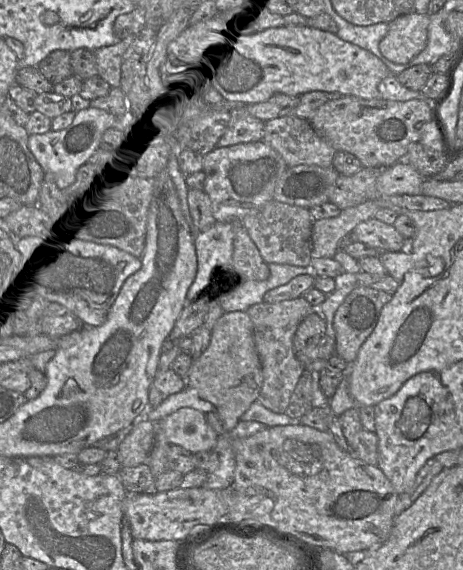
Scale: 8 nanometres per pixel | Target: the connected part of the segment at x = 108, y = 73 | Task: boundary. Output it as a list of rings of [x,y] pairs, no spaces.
[[[130,35],[117,44],[101,47],[94,51],[98,76],[105,80],[112,88],[120,87],[123,56],[134,37],[135,35]]]

